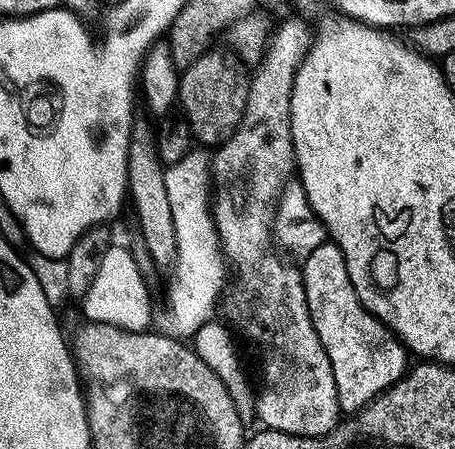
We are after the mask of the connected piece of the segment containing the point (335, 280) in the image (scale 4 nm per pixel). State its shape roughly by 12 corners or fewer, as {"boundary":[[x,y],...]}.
{"boundary":[[328,241],[301,270],[313,329],[358,413],[403,378],[409,352],[373,317]]}

